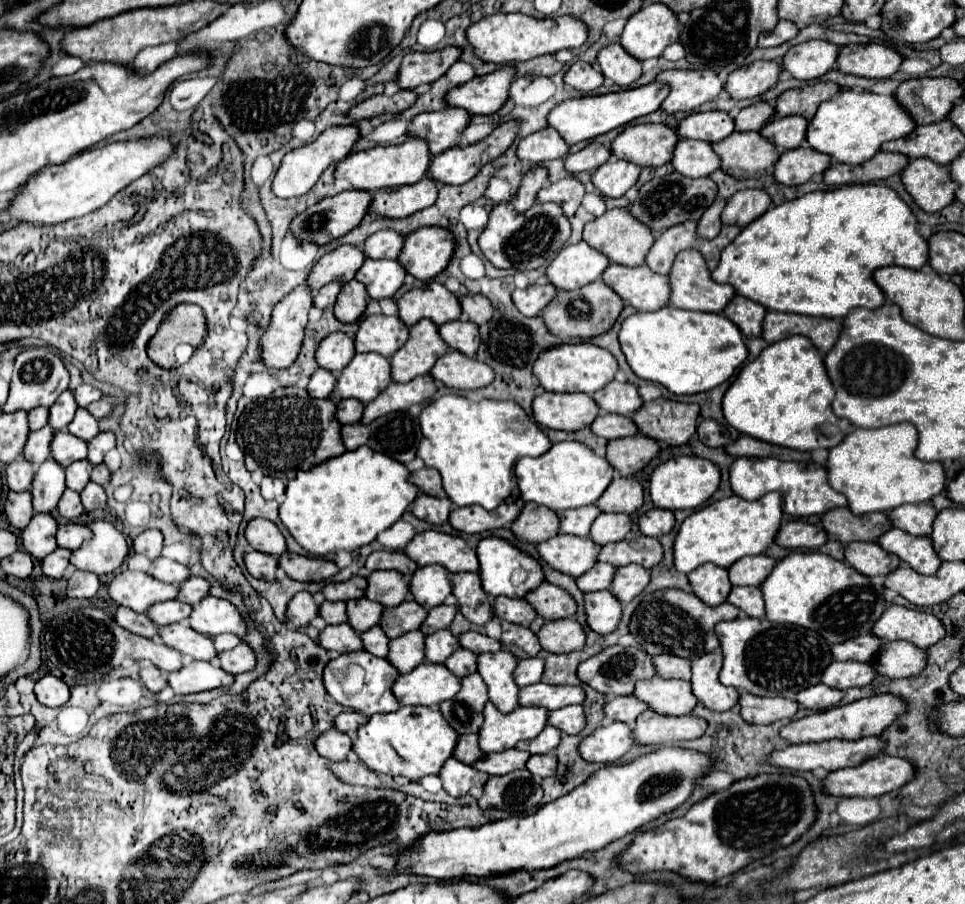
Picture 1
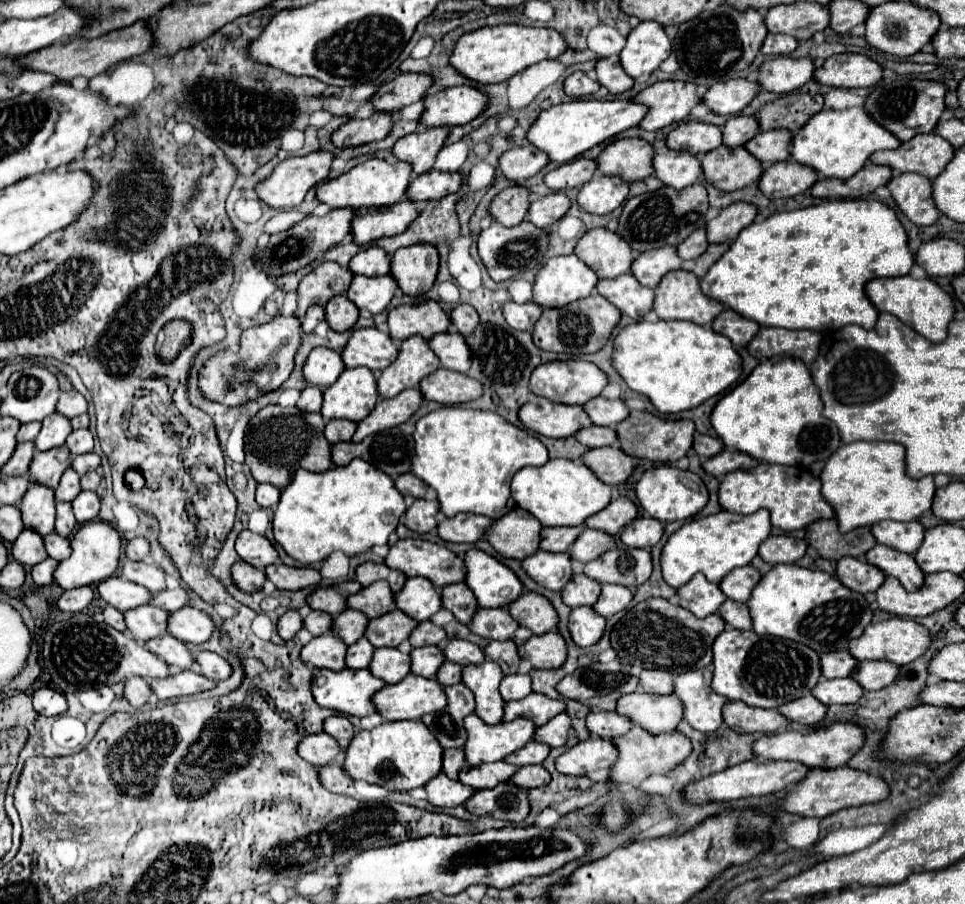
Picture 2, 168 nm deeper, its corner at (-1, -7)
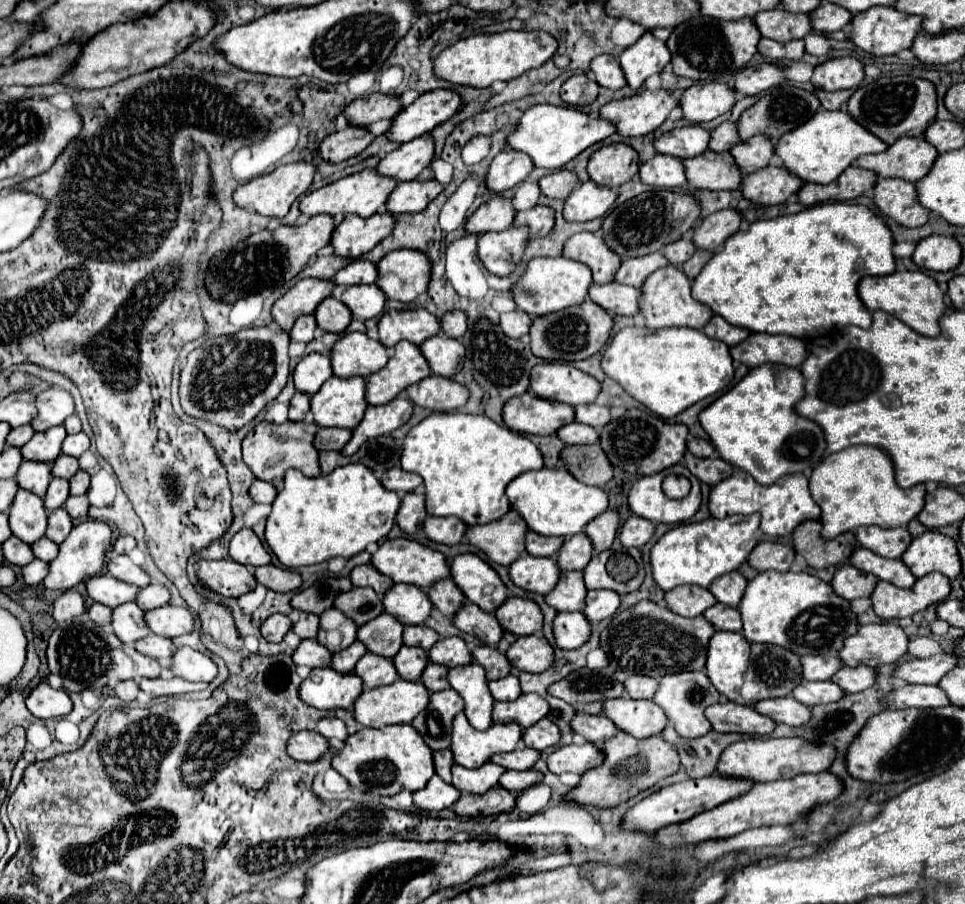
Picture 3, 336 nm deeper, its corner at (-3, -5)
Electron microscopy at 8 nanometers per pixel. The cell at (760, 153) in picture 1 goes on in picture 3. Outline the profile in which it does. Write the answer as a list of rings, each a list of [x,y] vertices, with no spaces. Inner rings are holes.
[[[707,149],[703,155],[683,159],[683,165],[687,183],[695,189],[733,191],[741,185],[741,171],[737,171],[729,153],[713,153]]]

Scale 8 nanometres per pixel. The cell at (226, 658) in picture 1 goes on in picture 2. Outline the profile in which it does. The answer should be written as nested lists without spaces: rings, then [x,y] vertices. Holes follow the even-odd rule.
[[[201,651],[195,655],[197,659],[197,665],[201,667],[201,673],[207,675],[209,679],[213,681],[221,681],[221,679],[229,679],[231,677],[231,671],[233,667],[217,653],[211,653],[211,651]]]

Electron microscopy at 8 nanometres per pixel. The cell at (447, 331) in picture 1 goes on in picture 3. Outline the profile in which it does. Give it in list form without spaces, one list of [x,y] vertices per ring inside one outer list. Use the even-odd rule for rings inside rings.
[[[441,333],[423,341],[419,345],[419,351],[427,359],[431,373],[441,377],[453,377],[455,373],[459,373],[465,359],[465,349],[461,349],[461,343]]]

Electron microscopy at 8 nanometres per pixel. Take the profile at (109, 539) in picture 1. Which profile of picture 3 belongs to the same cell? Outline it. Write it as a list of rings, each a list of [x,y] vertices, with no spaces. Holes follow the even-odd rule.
[[[87,519],[71,529],[67,539],[59,545],[59,555],[49,563],[49,575],[43,579],[47,589],[67,591],[75,587],[79,581],[87,581],[97,575],[105,563],[105,551],[111,547],[111,529],[105,521]]]

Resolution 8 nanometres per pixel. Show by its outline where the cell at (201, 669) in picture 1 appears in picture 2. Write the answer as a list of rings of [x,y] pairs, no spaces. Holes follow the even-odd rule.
[[[181,671],[177,675],[169,675],[165,679],[151,679],[149,685],[151,685],[153,693],[161,701],[165,701],[165,699],[189,697],[189,695],[213,689],[217,683],[195,671]]]

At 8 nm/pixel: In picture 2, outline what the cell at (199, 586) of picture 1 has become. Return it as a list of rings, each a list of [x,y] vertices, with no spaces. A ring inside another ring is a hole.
[[[177,587],[177,589],[167,589],[167,591],[161,591],[157,595],[153,595],[151,599],[151,605],[157,605],[157,607],[163,607],[165,611],[179,611],[181,607],[185,607],[189,603],[189,591],[185,587]]]

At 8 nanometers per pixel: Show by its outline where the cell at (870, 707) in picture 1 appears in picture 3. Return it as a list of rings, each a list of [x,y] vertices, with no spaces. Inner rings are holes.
[[[801,737],[791,739],[745,739],[729,745],[715,767],[721,777],[735,777],[747,781],[777,781],[791,779],[801,773],[821,773],[829,769],[829,761],[833,761],[833,749],[825,749],[825,745],[813,745]]]

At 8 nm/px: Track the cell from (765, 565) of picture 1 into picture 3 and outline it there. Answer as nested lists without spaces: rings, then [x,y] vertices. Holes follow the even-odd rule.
[[[737,571],[729,573],[729,575],[721,575],[717,577],[707,589],[715,595],[715,599],[723,605],[729,605],[729,607],[737,607],[741,597],[743,597],[743,591],[745,591],[745,577]]]

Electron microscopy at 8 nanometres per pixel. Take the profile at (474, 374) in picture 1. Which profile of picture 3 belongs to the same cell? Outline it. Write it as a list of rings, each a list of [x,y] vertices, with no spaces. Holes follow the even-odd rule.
[[[429,375],[423,381],[409,385],[405,389],[405,397],[419,407],[425,407],[435,413],[451,413],[463,407],[469,399],[469,391],[455,383],[453,379]]]

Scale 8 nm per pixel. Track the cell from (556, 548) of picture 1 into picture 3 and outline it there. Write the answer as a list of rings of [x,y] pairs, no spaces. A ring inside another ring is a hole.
[[[523,553],[517,561],[513,561],[509,565],[509,577],[511,581],[531,593],[539,593],[545,595],[549,593],[549,589],[557,583],[559,577],[559,569],[557,563],[553,559],[547,557],[529,557],[527,553]]]

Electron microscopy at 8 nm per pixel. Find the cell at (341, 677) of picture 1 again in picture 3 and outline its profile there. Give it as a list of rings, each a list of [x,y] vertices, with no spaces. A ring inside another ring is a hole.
[[[319,667],[299,685],[299,699],[315,709],[349,709],[361,689],[361,679],[355,673],[341,675],[329,667]]]

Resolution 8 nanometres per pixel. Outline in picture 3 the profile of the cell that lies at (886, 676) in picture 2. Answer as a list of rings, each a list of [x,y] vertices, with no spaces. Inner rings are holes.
[[[859,665],[859,667],[853,667],[853,669],[841,667],[831,677],[831,681],[837,683],[845,693],[857,693],[857,691],[869,689],[869,685],[873,685],[873,673],[875,673],[875,669],[865,667],[865,665]]]

